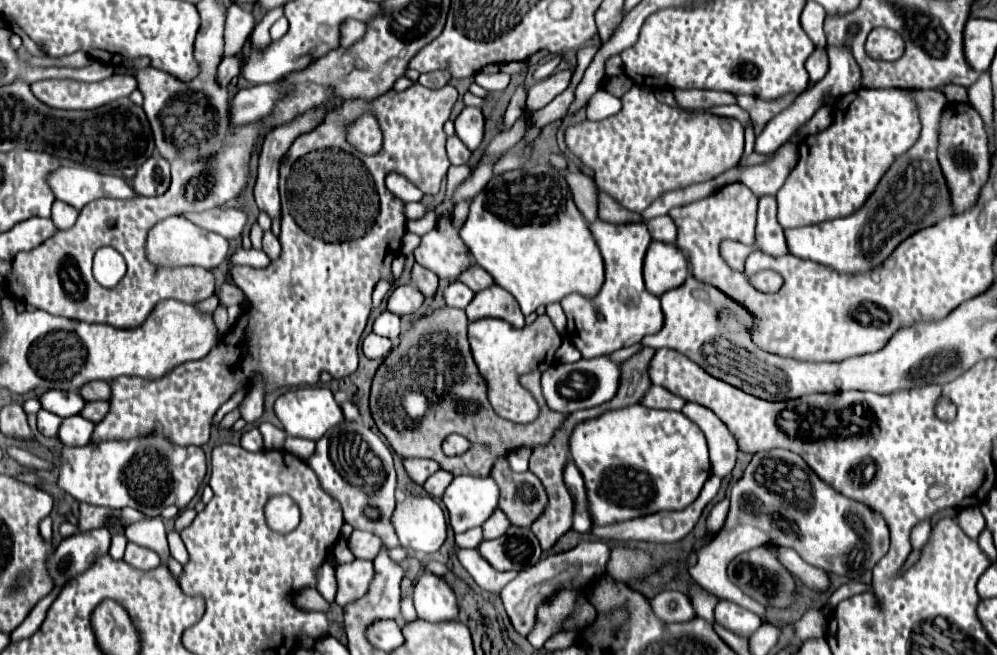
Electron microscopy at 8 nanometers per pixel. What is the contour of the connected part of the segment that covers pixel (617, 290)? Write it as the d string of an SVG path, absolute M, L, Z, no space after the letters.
M596 220L590 224L600 252L604 254L606 280L604 288L598 292L596 300L582 300L572 294L562 300L562 308L568 316L568 336L576 348L580 348L584 358L602 356L616 352L620 348L640 342L648 334L656 334L664 324L664 314L660 300L650 294L642 278L642 262L652 242L646 224L608 224Z

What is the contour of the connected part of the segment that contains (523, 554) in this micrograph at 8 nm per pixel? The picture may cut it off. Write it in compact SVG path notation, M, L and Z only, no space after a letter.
M510 528L508 534L496 540L484 540L478 546L480 554L496 568L496 570L524 570L534 566L540 560L540 542L532 534L530 528Z

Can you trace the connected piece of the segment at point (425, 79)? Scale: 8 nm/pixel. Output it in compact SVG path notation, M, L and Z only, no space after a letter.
M430 72L430 74L420 74L418 78L418 82L428 88L442 88L448 84L448 80L450 80L448 72Z

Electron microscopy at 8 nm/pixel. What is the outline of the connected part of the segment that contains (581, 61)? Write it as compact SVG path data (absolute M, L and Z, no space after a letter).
M586 46L586 48L582 48L582 50L578 52L578 66L576 66L576 72L574 72L574 76L572 76L572 86L574 86L576 82L580 82L584 70L586 70L588 64L592 62L594 54L596 54L596 48L592 48L592 46Z

